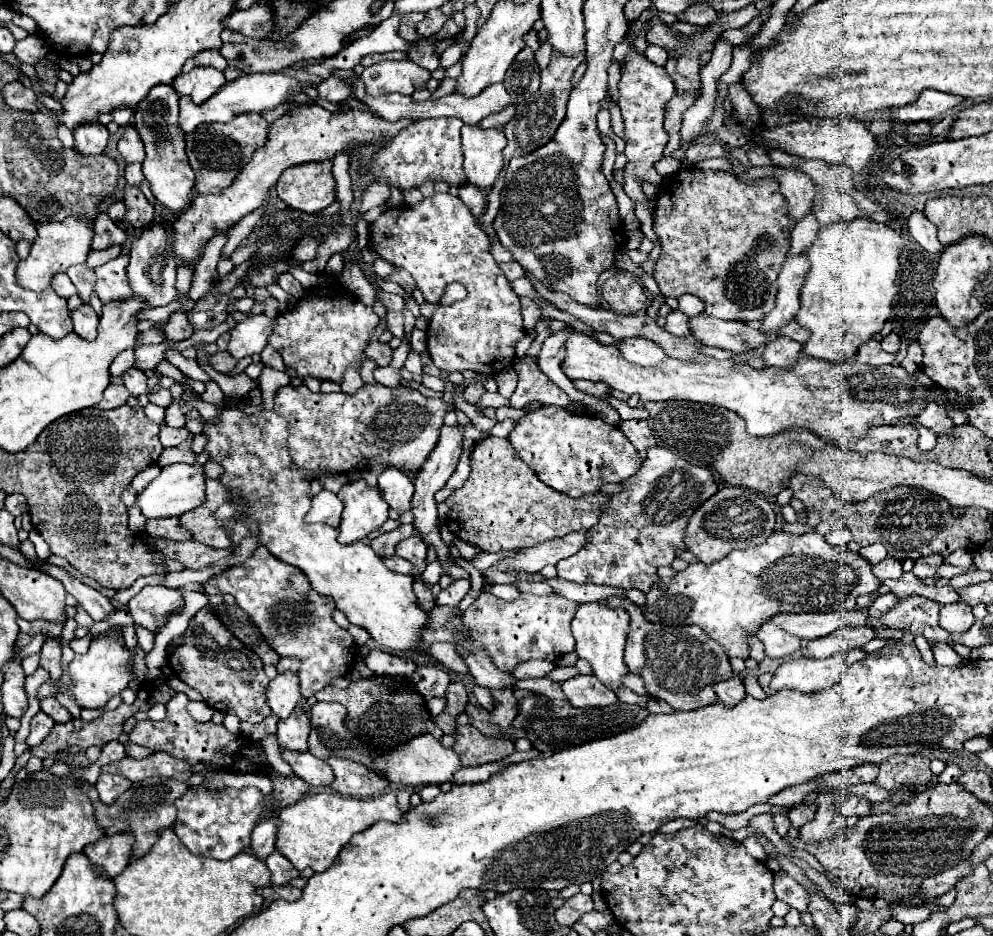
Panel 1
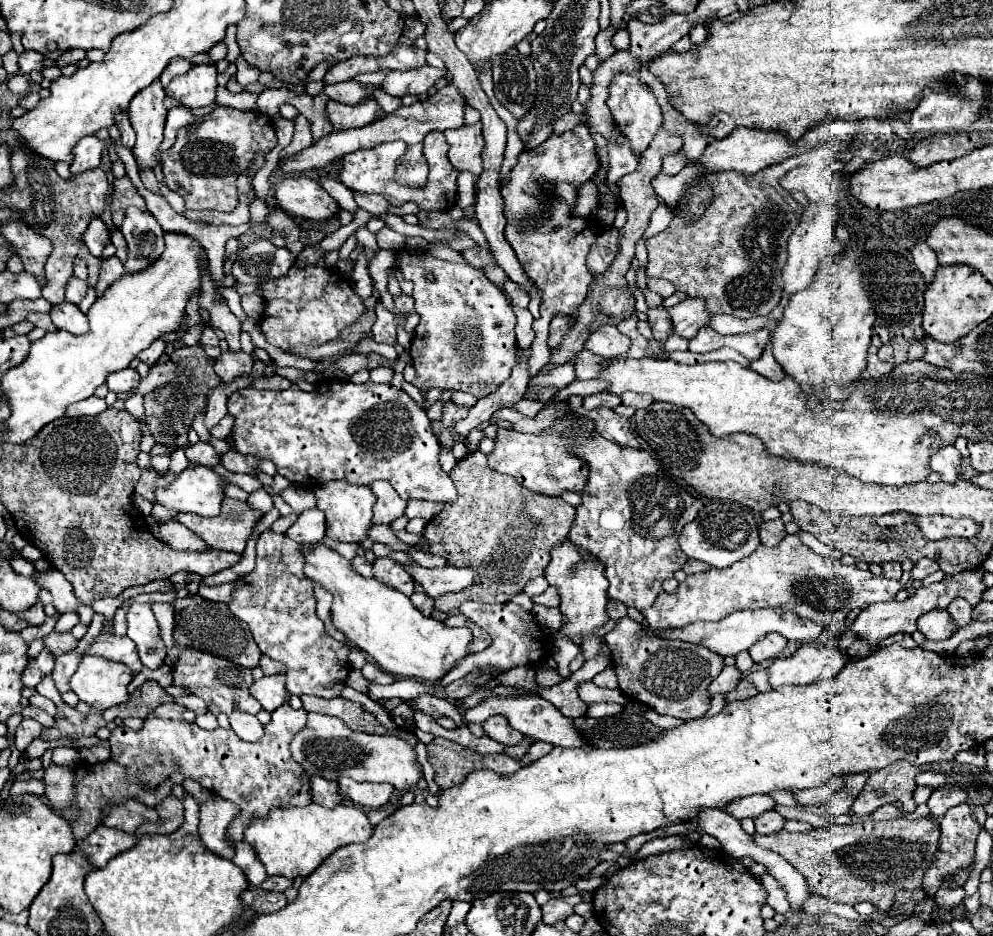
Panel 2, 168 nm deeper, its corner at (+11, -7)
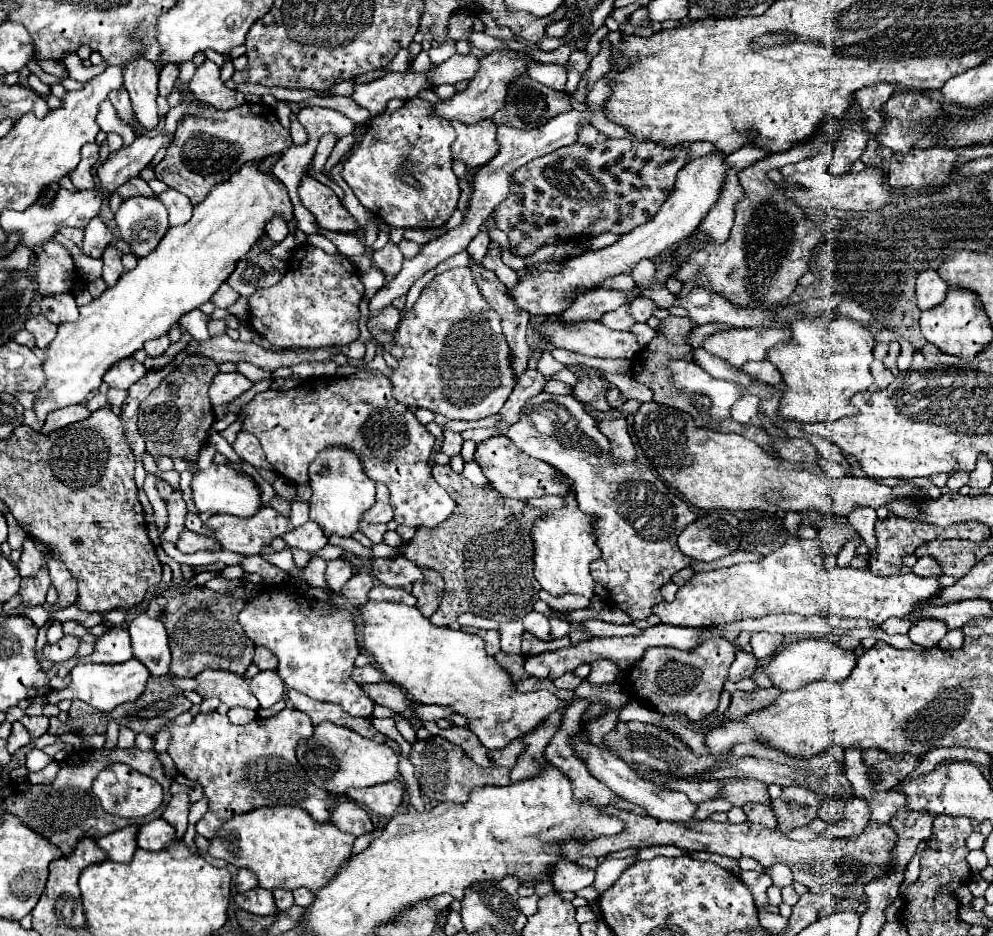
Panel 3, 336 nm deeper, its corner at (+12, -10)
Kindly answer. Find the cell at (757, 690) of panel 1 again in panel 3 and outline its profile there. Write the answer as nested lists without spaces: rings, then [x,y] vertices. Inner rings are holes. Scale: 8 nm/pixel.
[[[755,690],[755,692],[733,692],[731,694],[731,706],[727,710],[729,716],[743,716],[749,712],[755,712],[763,706],[767,706],[769,702],[773,702],[773,698],[779,696],[779,690],[775,690],[775,694],[771,694],[771,690]]]

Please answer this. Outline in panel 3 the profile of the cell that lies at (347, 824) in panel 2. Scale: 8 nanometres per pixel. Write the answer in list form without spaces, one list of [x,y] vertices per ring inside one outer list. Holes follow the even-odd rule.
[[[267,806],[235,816],[221,826],[209,846],[209,854],[223,858],[237,868],[249,868],[259,876],[259,886],[267,890],[305,886],[315,892],[337,874],[339,866],[349,858],[355,836],[339,830],[333,822],[317,822],[295,806]]]

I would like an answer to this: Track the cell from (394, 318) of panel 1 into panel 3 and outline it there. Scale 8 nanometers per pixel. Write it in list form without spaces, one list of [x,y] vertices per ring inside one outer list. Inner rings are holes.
[[[387,306],[387,310],[379,318],[371,318],[371,322],[367,322],[367,328],[377,344],[389,346],[395,342],[399,322],[401,322],[401,312],[393,306]]]

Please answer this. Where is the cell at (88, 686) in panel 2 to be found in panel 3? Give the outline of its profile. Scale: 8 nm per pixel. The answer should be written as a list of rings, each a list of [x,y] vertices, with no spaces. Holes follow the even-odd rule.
[[[131,658],[131,660],[123,662],[123,664],[95,664],[95,662],[77,664],[71,670],[71,684],[67,688],[49,692],[47,700],[55,702],[55,704],[65,700],[65,698],[83,700],[83,702],[91,704],[93,708],[97,708],[99,712],[111,712],[119,704],[135,702],[139,698],[139,694],[145,690],[145,684],[147,684],[149,676],[151,676],[149,670],[135,658]]]

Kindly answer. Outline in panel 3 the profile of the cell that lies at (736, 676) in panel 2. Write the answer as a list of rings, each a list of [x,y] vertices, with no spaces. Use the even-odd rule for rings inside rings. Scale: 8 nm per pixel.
[[[737,652],[737,658],[735,662],[731,664],[729,668],[729,674],[727,674],[727,680],[729,682],[739,682],[747,676],[751,676],[751,672],[755,670],[757,662],[755,662],[755,656],[753,654],[745,654],[745,652]]]

